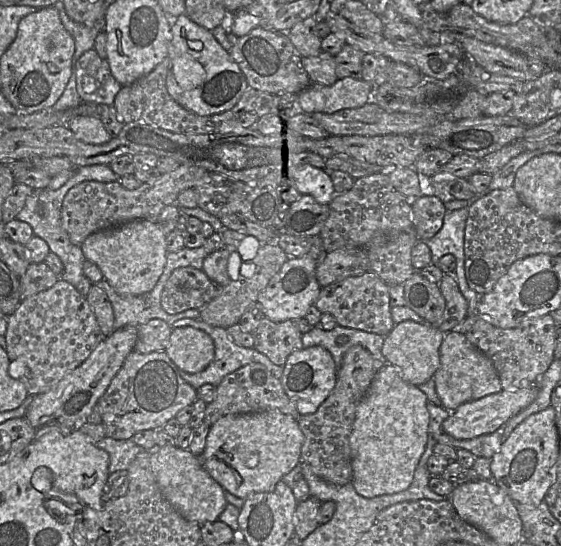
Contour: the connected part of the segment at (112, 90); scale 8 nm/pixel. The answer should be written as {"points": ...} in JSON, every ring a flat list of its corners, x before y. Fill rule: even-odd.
{"points":[[90,49,83,53,76,62,76,84,82,103,112,106,117,93,122,88,113,77,107,59,99,57,96,50]]}

